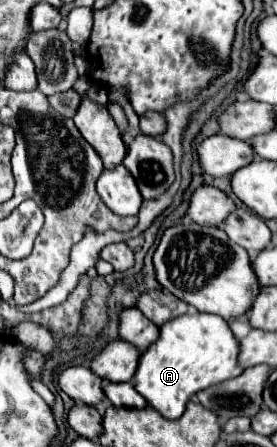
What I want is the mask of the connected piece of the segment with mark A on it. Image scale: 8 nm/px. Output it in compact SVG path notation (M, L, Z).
M184 314L160 328L160 338L140 356L134 376L136 390L164 418L178 420L196 392L242 374L238 366L240 342L234 338L228 322L214 314Z

